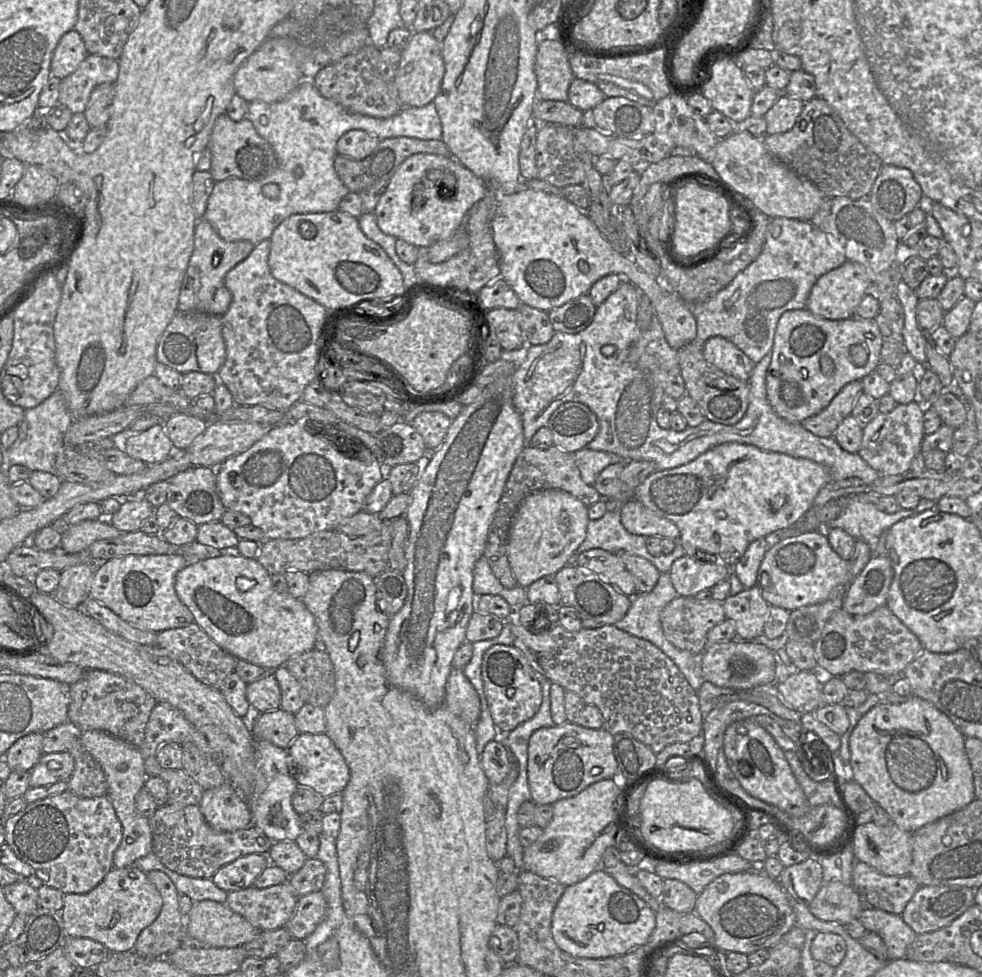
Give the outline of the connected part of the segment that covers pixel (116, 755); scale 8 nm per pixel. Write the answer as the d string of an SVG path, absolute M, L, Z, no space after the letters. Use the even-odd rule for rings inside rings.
M100 730L82 732L80 742L101 766L107 781L106 796L122 824L122 839L113 856L113 867L128 867L153 851L149 819L140 815L135 805L136 795L147 779L142 754L139 748Z

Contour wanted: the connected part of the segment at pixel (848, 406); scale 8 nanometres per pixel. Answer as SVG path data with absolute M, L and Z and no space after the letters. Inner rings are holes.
M861 380L846 384L820 413L810 416L801 425L819 437L834 437L839 424L851 415L853 406L862 393Z

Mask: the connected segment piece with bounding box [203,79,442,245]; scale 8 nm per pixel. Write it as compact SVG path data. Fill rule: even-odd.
M305 79L286 98L266 103L248 103L247 116L258 134L273 147L278 165L259 180L230 177L216 182L209 196L204 217L225 241L249 241L254 245L269 240L276 227L293 214L333 212L349 190L334 169L338 139L350 130L364 130L379 140L409 137L439 140L440 118L432 102L423 107L403 107L390 118L352 114L338 103L323 97L311 79ZM265 184L276 184L280 193L275 199L262 193Z

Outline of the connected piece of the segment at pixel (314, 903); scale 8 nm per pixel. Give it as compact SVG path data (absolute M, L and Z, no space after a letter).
M321 891L299 897L285 927L293 939L306 939L325 917L327 903Z

